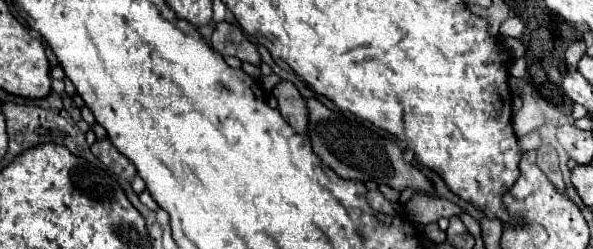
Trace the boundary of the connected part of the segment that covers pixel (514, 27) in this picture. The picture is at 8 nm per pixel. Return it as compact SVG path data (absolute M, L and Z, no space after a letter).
M516 16L509 17L500 26L500 35L521 39L524 31L523 21Z

